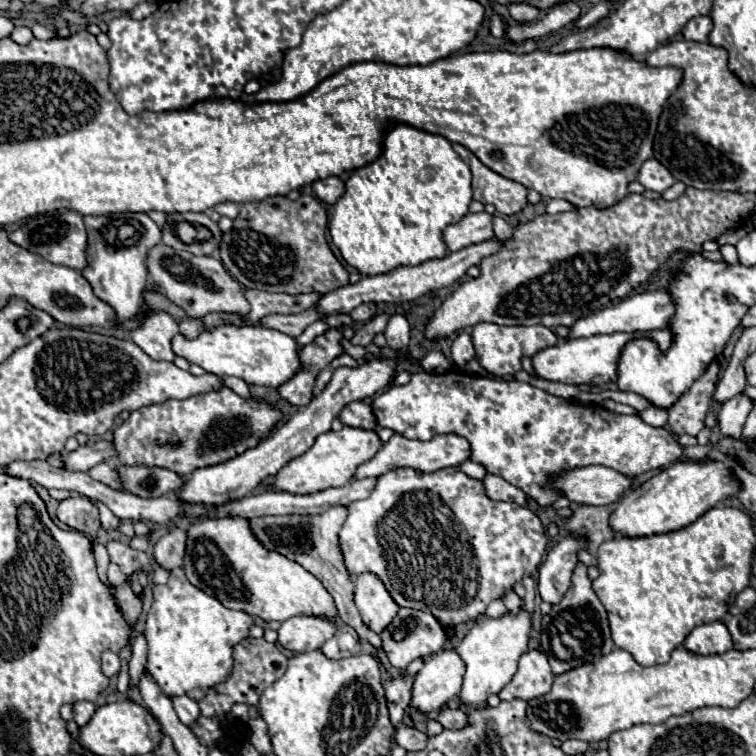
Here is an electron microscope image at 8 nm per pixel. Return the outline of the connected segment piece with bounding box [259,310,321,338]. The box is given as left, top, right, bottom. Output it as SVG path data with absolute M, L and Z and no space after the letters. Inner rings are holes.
M307 310L307 312L295 314L295 316L265 316L259 320L259 326L273 328L273 330L279 330L279 332L295 338L305 330L305 326L309 326L311 322L315 322L319 318L321 318L321 314L317 310Z

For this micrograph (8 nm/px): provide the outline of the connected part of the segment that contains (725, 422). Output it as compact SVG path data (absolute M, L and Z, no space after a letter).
M737 394L735 398L727 400L727 402L721 406L719 416L717 416L721 436L739 438L739 436L741 436L741 428L743 428L743 424L745 424L747 414L751 412L751 408L753 408L753 400L749 400L749 398L743 396L743 394Z

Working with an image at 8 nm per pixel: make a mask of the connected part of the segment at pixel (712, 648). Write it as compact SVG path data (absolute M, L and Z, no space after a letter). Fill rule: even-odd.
M713 622L713 624L697 626L685 638L683 648L693 652L693 654L709 656L709 654L723 654L723 652L731 650L733 642L731 642L731 634L727 632L725 624L723 622Z

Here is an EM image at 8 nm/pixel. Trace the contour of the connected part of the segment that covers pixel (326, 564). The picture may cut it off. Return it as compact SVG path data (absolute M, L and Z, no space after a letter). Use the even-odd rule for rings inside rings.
M337 504L337 508L329 508L329 512L313 514L313 516L293 514L293 516L253 518L253 520L249 520L249 526L265 548L283 554L285 558L301 564L307 572L311 572L315 578L319 578L321 584L327 588L327 592L333 596L337 610L341 614L341 620L345 624L353 626L355 632L359 634L359 638L367 640L373 648L381 648L381 638L363 624L359 610L355 608L355 602L353 602L353 584L347 576L343 558L341 558L341 550L337 544L337 534L341 530L345 518L347 518L347 508L341 508L341 504Z

